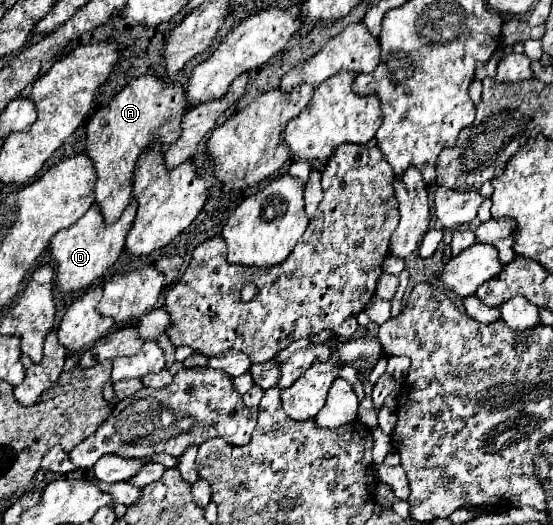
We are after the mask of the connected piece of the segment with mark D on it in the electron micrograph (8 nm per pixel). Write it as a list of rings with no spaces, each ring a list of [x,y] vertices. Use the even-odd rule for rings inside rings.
[[[132,198],[132,202],[126,206],[126,210],[118,218],[118,222],[108,226],[108,224],[104,224],[104,218],[102,218],[102,212],[100,212],[98,204],[94,204],[76,224],[58,232],[52,238],[50,250],[52,250],[54,260],[58,264],[56,280],[58,280],[58,288],[62,292],[72,292],[72,290],[90,286],[96,278],[100,278],[118,260],[120,252],[124,250],[126,234],[134,224],[136,210],[138,210],[138,202]]]

